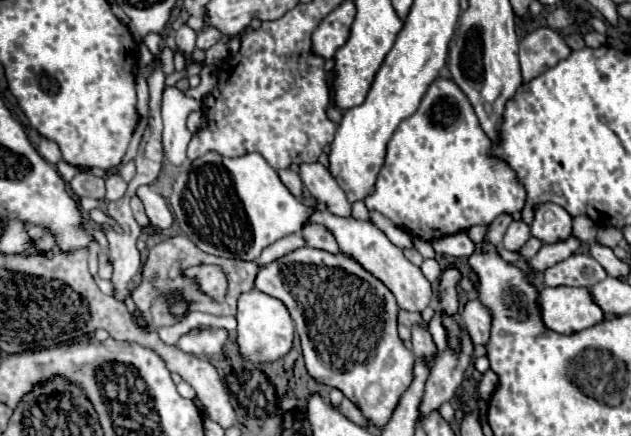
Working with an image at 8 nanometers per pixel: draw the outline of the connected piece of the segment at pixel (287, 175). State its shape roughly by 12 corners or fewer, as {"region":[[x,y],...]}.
{"region":[[291,168],[281,170],[279,178],[295,198],[303,194],[303,182]]}

